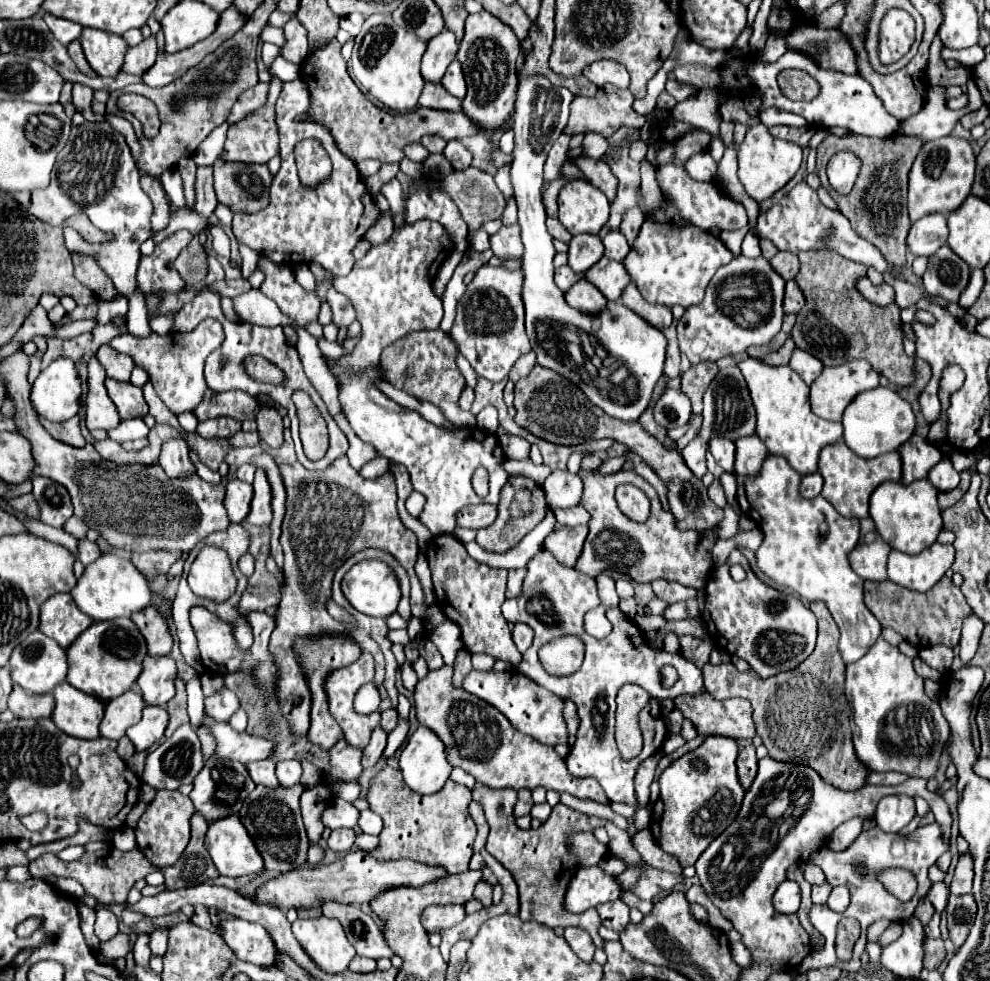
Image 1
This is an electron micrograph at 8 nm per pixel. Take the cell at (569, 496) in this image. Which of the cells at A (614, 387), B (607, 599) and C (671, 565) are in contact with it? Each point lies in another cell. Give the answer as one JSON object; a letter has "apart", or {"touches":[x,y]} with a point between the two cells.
{"A":"apart","B":"apart","C":{"touches":[582,487]}}

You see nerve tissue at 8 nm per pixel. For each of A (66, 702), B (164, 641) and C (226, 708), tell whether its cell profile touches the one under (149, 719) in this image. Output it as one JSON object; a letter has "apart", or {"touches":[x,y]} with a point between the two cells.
{"A":"apart","B":"apart","C":"apart"}

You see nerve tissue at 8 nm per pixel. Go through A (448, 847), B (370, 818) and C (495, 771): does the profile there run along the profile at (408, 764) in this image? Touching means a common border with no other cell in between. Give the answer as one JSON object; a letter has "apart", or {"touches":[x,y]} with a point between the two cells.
{"A":{"touches":[414,790]},"B":"apart","C":{"touches":[441,741]}}

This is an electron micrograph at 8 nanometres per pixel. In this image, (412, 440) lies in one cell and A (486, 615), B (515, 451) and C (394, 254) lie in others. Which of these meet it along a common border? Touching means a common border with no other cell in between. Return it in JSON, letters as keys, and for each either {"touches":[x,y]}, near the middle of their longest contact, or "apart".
{"A":{"touches":[443,534]},"B":{"touches":[500,446]},"C":{"touches":[355,371]}}

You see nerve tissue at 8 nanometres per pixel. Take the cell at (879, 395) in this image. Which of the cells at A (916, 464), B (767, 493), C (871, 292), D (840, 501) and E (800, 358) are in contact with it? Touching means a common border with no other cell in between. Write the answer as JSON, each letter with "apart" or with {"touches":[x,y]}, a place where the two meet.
{"A":{"touches":[906,441]},"B":"apart","C":"apart","D":{"touches":[863,456]},"E":"apart"}

